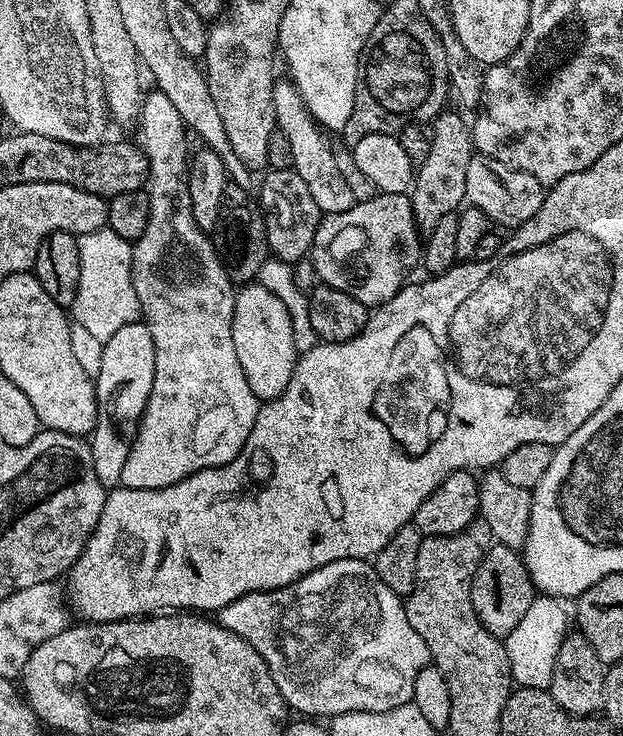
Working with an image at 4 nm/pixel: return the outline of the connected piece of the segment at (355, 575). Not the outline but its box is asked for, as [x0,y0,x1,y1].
[218,560,430,718]

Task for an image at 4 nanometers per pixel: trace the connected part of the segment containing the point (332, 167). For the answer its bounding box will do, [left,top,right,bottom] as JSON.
[274,79,357,213]

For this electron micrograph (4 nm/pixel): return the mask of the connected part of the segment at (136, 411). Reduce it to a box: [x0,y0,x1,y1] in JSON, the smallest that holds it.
[90,322,154,490]

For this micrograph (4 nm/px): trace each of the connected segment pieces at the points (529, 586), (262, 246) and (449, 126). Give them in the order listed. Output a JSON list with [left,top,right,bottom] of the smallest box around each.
[[472,542,537,638],[214,184,270,286],[410,110,474,234]]

